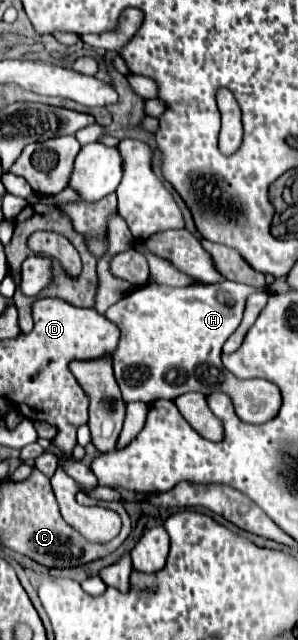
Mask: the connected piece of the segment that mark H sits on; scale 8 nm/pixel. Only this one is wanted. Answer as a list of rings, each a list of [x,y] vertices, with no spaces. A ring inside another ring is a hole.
[[[230,280],[220,284],[198,282],[186,288],[148,284],[128,292],[108,308],[108,320],[122,328],[120,344],[112,356],[114,376],[122,390],[124,402],[132,402],[126,406],[126,420],[116,450],[126,448],[142,430],[148,414],[146,404],[160,398],[174,400],[176,396],[194,390],[204,396],[220,390],[228,392],[232,396],[236,414],[252,424],[262,424],[276,416],[282,404],[278,386],[266,380],[238,380],[222,366],[220,360],[222,344],[242,320],[246,298],[256,292],[268,290]]]

